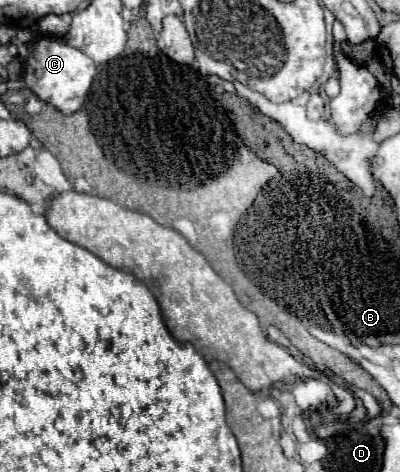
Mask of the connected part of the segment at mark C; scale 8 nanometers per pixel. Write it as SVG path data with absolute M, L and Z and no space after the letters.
M40 38L34 44L32 54L26 58L26 70L24 70L26 86L40 100L56 106L64 114L74 114L82 108L94 76L96 76L96 64L92 62L92 58L88 58L80 50L66 46L62 42L56 42L52 38Z

